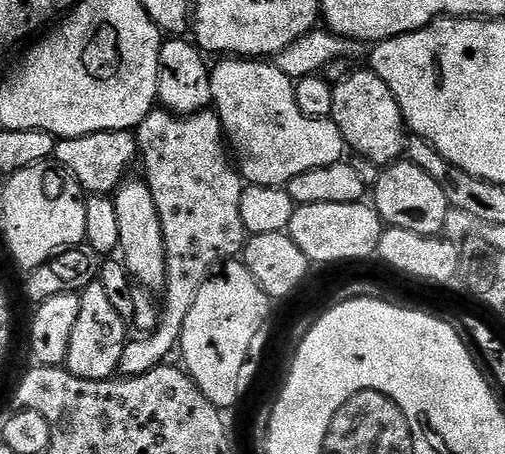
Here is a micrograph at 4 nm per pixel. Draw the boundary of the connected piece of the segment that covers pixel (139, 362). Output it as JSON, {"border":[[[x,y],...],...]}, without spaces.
{"border":[[[163,108],[153,109],[151,114],[142,120],[135,131],[139,153],[144,158],[144,174],[150,192],[154,196],[154,204],[158,208],[158,220],[162,220],[162,236],[166,248],[166,280],[159,303],[160,323],[154,333],[137,337],[124,344],[119,373],[126,378],[142,376],[154,368],[165,365],[168,358],[180,345],[182,328],[186,324],[186,316],[190,316],[190,308],[194,308],[194,296],[202,288],[204,281],[217,268],[231,262],[243,251],[246,231],[242,224],[242,192],[245,181],[239,169],[234,165],[229,151],[226,149],[224,125],[215,112],[201,112],[181,116],[169,114]]]}

